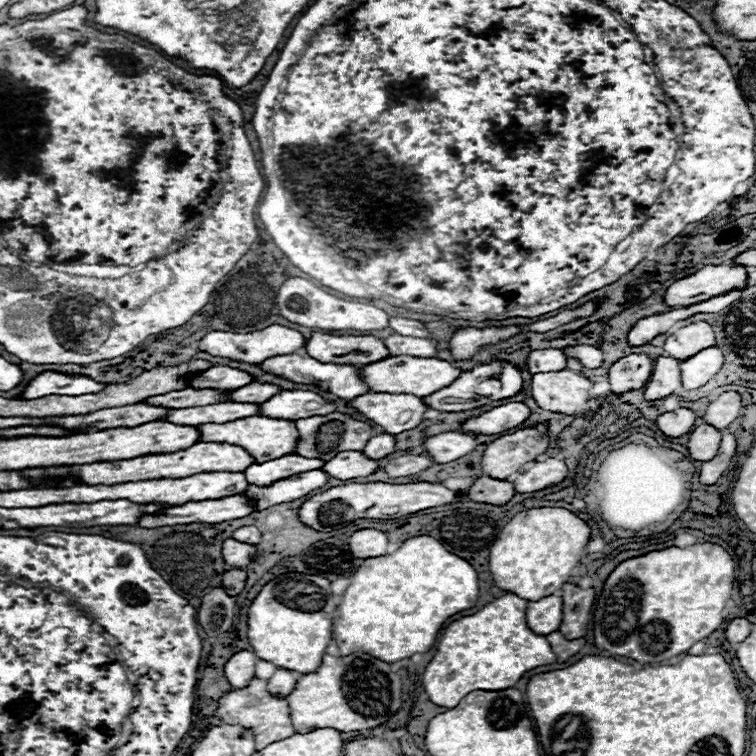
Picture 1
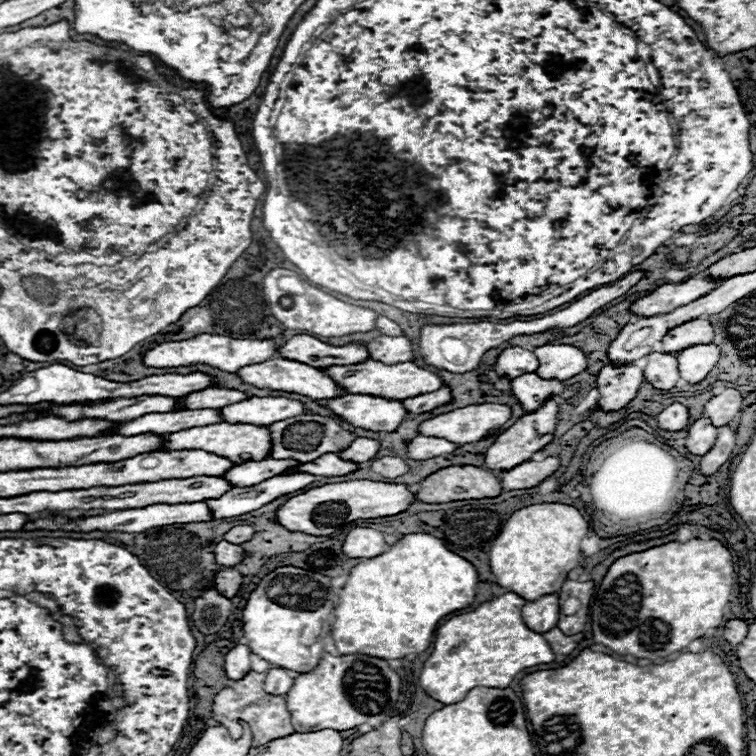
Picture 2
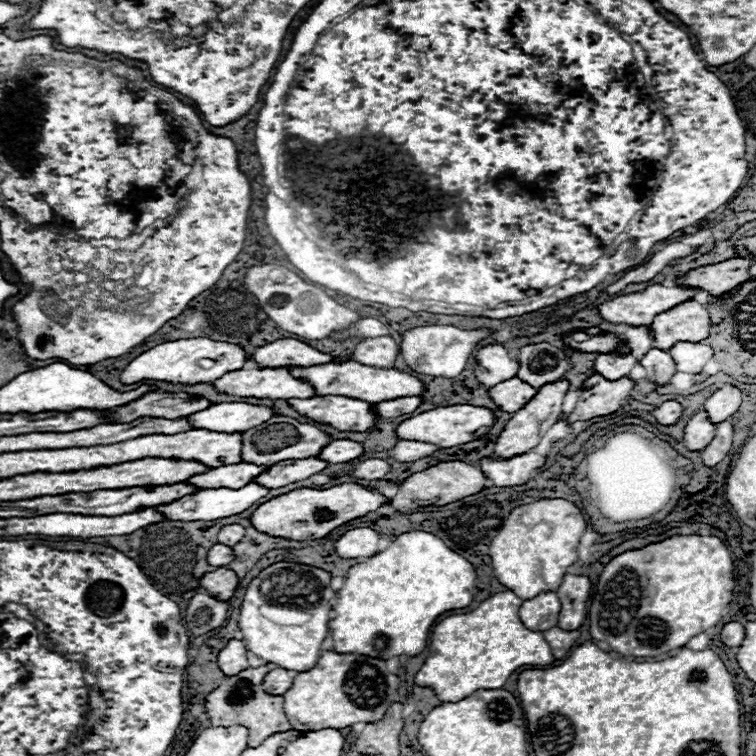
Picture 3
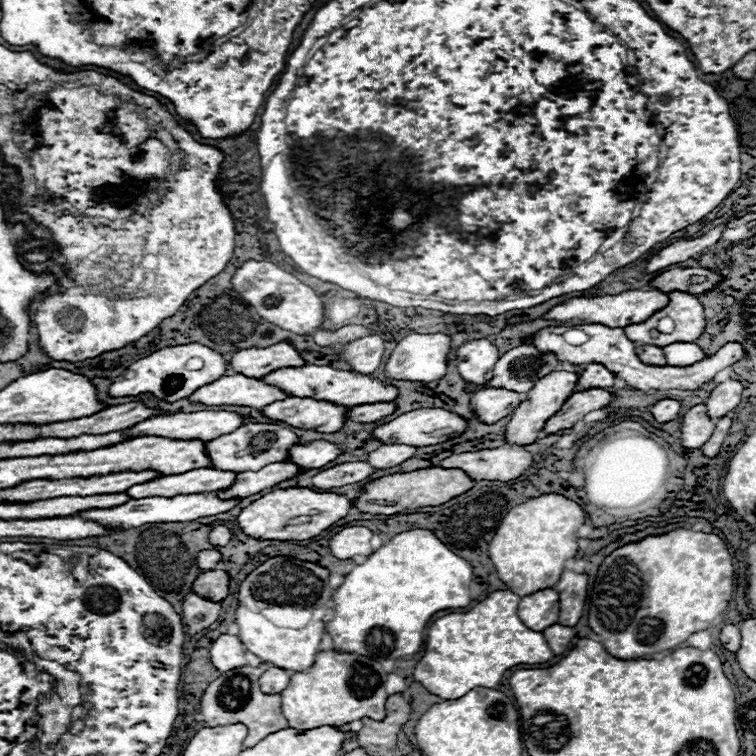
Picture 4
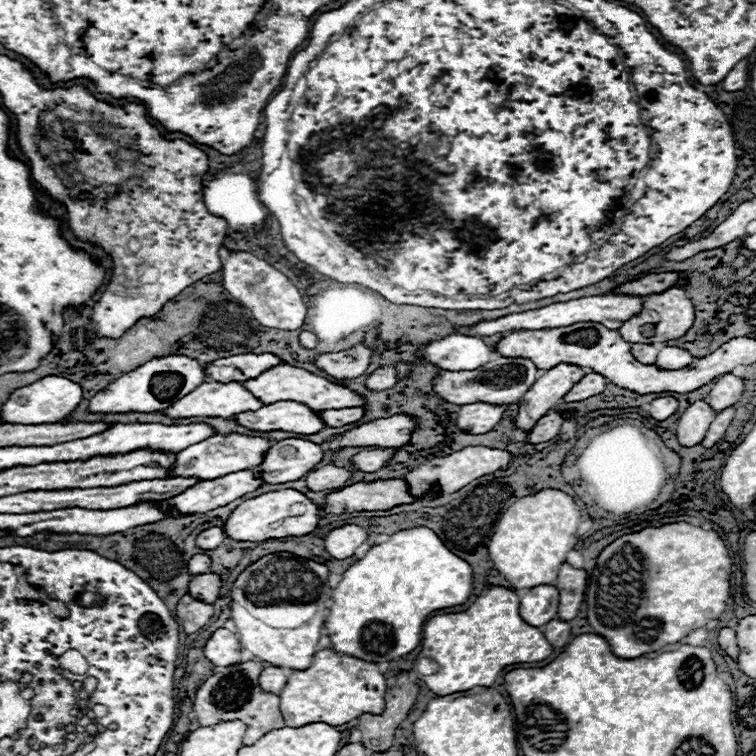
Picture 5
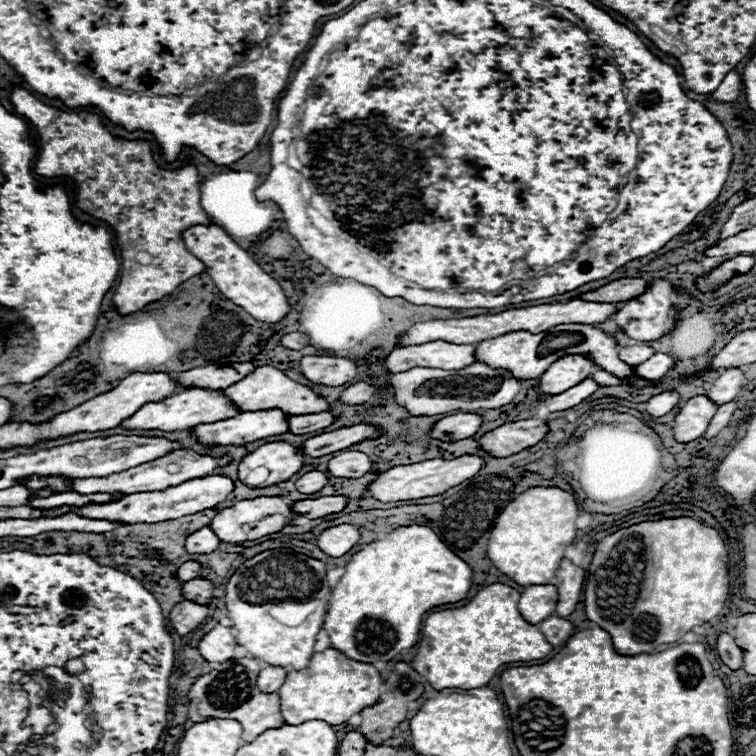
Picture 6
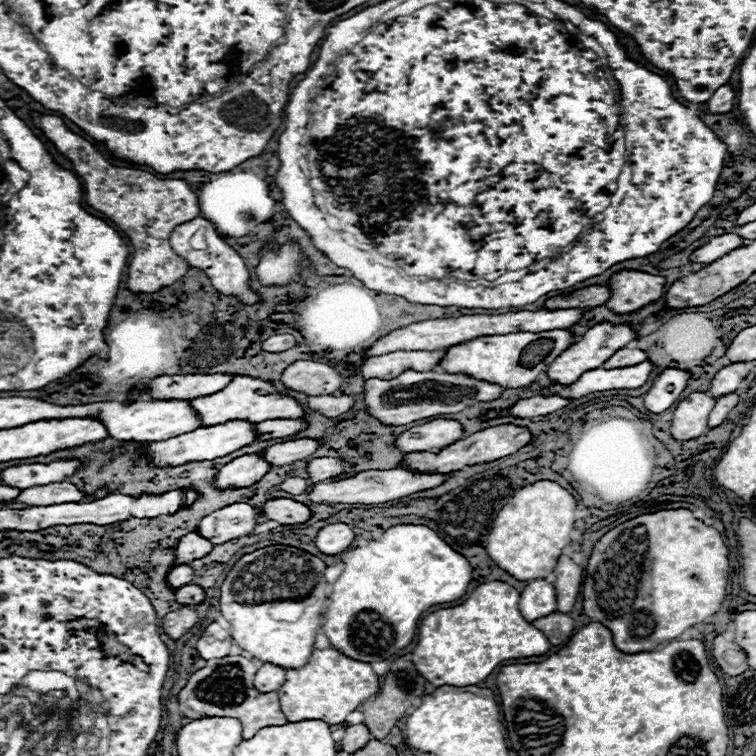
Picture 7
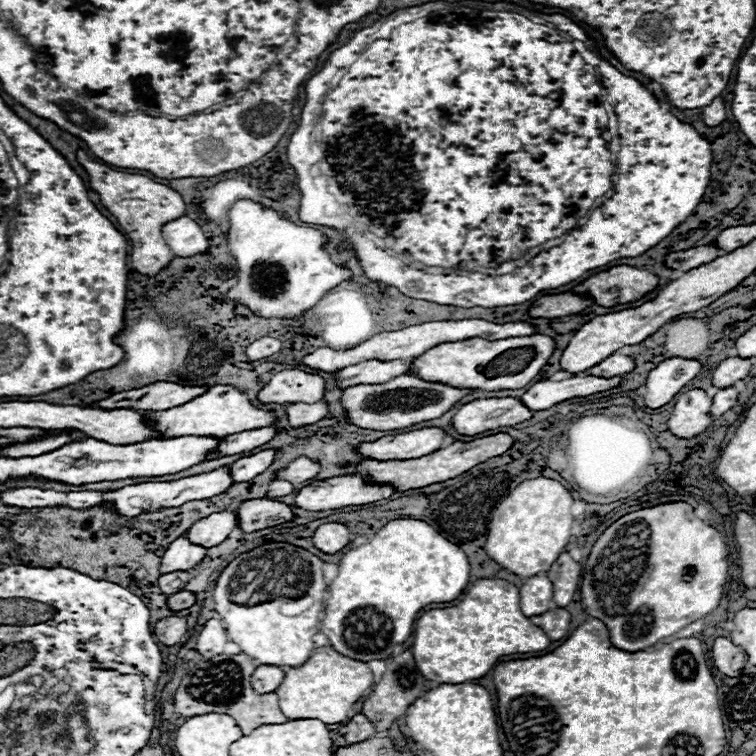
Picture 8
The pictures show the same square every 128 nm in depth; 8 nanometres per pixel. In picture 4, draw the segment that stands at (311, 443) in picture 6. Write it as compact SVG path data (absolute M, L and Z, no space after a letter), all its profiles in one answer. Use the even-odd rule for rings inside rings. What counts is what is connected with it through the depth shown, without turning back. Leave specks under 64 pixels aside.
M420 408L406 414L400 414L398 418L390 420L388 424L382 424L374 428L372 436L380 440L382 444L406 444L406 446L428 446L428 444L440 444L448 440L448 436L456 436L456 432L462 432L466 428L466 422L448 410L442 408Z

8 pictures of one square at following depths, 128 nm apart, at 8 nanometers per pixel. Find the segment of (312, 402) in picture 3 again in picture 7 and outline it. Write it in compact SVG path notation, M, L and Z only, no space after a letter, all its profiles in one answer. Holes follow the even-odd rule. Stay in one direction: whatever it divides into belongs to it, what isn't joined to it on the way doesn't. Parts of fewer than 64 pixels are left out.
M232 420L230 424L222 424L222 426L196 428L192 432L180 434L176 438L148 444L144 448L144 456L148 458L150 464L156 464L156 466L182 466L182 464L188 464L188 462L202 462L202 460L222 458L222 456L226 456L226 454L230 454L234 450L240 450L240 448L252 444L254 442L254 426L256 424Z

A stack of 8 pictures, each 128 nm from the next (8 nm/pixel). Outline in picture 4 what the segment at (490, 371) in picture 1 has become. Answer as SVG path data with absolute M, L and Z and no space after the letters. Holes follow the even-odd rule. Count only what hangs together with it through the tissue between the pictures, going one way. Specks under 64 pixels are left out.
M380 402L380 404L350 406L350 408L346 410L346 416L348 416L348 420L352 420L352 422L376 422L376 420L380 420L380 418L392 414L392 412L394 412L394 404L392 404L392 402ZM384 404L390 404L390 408L384 406Z

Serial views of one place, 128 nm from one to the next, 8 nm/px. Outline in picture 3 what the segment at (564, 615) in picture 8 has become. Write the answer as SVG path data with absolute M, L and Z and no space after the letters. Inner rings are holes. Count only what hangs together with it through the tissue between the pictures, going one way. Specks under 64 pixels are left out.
M554 626L554 628L550 628L550 630L544 632L544 638L550 644L554 658L564 658L566 652L580 638L580 630L562 630L562 628Z

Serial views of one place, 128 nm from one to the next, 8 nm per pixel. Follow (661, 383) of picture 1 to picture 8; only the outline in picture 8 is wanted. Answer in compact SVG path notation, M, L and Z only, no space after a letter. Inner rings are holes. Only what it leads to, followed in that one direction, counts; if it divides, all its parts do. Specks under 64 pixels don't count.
M614 352L612 356L608 356L606 360L602 360L600 364L596 364L596 366L592 366L592 368L588 368L582 376L604 376L604 378L612 378L612 376L620 376L620 374L626 374L626 372L630 372L634 368L634 362L632 362L632 358L628 358L628 356L620 356L618 352Z

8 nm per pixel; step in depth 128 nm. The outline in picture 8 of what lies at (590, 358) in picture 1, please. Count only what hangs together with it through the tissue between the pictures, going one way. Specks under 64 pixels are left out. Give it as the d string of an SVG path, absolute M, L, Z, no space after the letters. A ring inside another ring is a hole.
M398 376L384 384L368 384L368 386L352 386L342 392L340 404L348 414L348 422L358 428L368 430L400 430L426 420L434 420L450 410L462 396L472 394L474 390L458 390L442 384L428 384L424 380L416 380L416 376Z

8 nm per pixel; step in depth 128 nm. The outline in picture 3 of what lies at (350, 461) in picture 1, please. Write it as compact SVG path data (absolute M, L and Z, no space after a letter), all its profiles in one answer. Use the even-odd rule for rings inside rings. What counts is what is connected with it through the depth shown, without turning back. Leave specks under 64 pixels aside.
M318 458L308 460L284 460L280 464L270 466L266 472L256 476L252 482L264 486L264 488L280 488L290 482L298 482L304 478L310 478L312 474L322 472L328 466L328 462Z

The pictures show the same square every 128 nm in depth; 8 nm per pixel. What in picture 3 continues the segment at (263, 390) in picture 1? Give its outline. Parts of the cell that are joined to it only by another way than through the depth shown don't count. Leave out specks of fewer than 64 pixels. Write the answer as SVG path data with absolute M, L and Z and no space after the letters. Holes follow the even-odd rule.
M148 392L138 400L132 400L124 406L118 406L108 412L110 424L126 424L130 420L138 420L144 416L164 416L164 418L180 418L192 412L208 408L210 402L204 398L188 398L186 394L160 394Z

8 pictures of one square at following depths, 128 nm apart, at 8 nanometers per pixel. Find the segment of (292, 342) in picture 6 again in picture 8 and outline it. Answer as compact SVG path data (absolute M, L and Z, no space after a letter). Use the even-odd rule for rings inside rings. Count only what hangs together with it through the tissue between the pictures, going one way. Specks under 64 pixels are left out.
M264 336L264 338L260 338L260 340L246 346L246 356L254 362L254 360L262 360L262 358L268 358L268 356L276 354L280 348L282 348L280 340Z

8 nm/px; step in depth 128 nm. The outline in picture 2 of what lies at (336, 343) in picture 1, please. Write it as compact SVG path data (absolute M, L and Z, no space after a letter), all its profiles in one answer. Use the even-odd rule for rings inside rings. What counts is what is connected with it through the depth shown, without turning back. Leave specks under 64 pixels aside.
M298 334L278 346L278 356L288 360L298 360L314 368L328 368L332 364L356 364L368 358L366 344L346 344L330 346L314 336Z

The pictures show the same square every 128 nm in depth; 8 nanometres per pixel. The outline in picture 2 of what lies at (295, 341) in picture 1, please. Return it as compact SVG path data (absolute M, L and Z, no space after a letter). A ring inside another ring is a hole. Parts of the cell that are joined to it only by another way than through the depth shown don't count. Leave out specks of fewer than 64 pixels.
M198 334L190 340L164 342L148 350L142 362L146 368L178 368L178 366L192 366L192 364L208 364L222 372L236 372L242 366L268 360L274 354L276 354L276 344L272 340L238 340L230 336L218 336L218 334Z

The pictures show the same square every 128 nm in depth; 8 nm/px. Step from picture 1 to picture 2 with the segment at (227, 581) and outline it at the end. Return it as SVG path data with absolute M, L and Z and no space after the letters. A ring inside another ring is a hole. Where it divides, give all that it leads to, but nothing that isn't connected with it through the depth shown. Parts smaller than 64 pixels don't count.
M224 568L220 572L216 572L216 578L214 578L214 588L226 596L226 598L232 598L236 596L236 592L240 590L242 586L242 574L234 568Z

